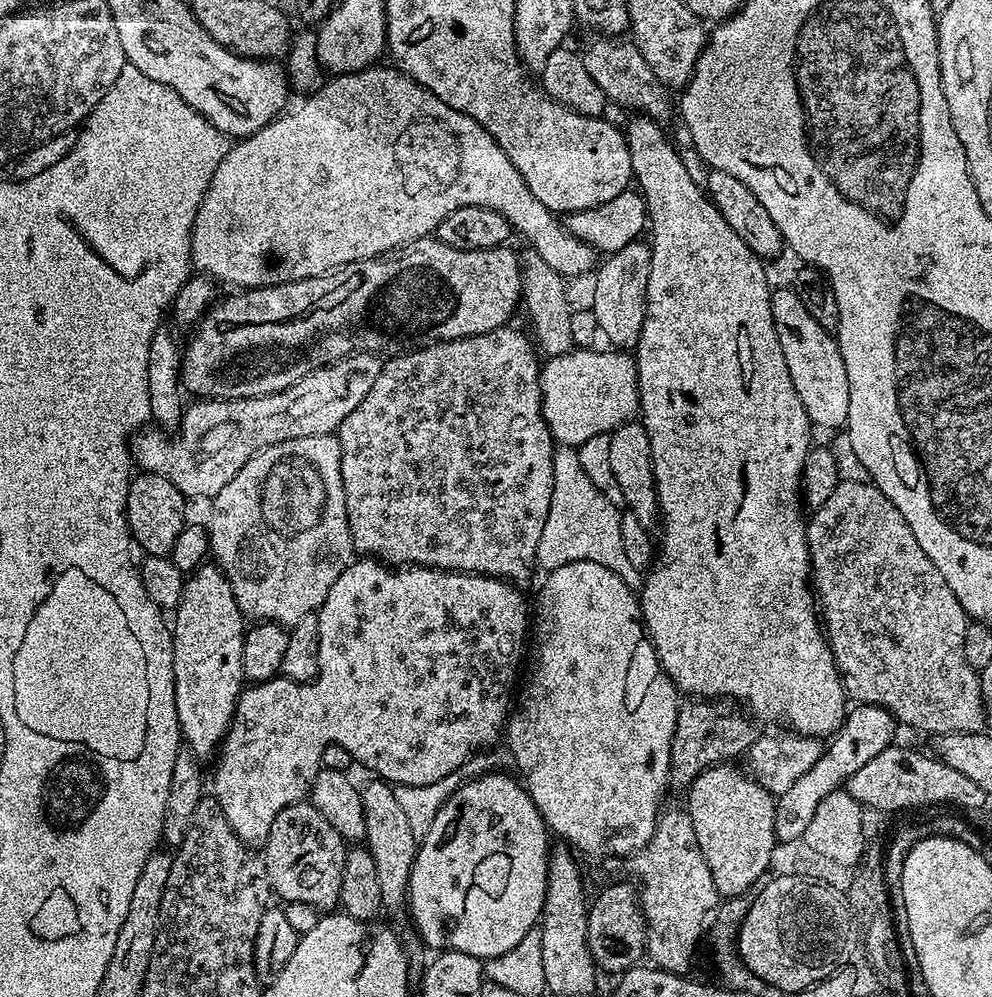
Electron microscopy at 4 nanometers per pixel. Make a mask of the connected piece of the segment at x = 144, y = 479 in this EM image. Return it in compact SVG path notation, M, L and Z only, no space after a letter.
M146 471L133 475L128 482L124 517L128 520L128 530L139 551L141 548L141 553L171 557L174 546L186 527L184 504L186 497L178 490L178 486L174 486L174 482L170 482L170 478L162 478L162 474Z

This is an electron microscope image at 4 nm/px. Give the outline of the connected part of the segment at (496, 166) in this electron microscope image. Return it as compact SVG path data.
M373 66L364 68L360 72L345 72L333 75L325 79L311 94L303 97L304 101L295 108L289 107L280 113L275 120L271 120L262 130L254 134L237 139L229 147L226 158L218 162L218 170L214 170L214 178L210 178L210 186L202 198L202 206L198 206L198 214L194 218L192 227L192 266L197 273L211 278L213 281L224 284L237 284L240 290L249 288L269 288L275 284L289 284L315 276L327 276L335 272L337 268L343 268L345 264L353 264L359 260L369 260L375 256L381 256L383 252L389 252L420 240L423 236L432 236L439 223L448 214L462 207L482 207L494 210L508 219L517 233L521 232L528 241L527 247L532 248L538 254L542 254L546 266L565 278L571 276L584 276L593 271L598 264L598 253L586 242L574 238L570 230L564 228L558 219L557 213L550 211L534 194L530 194L530 186L518 174L514 162L494 142L494 138L474 118L446 106L442 98L430 94L418 82L414 82L404 72L395 66L380 68Z

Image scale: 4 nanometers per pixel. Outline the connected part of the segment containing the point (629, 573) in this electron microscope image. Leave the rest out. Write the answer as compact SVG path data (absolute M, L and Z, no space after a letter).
M560 446L553 451L554 494L550 494L550 514L546 514L546 526L542 526L542 538L538 538L536 563L545 573L558 570L570 562L598 562L606 570L614 570L622 582L632 589L639 589L642 572L626 558L622 547L622 526L619 507L615 508L600 493L600 488L588 477L584 464L575 447Z

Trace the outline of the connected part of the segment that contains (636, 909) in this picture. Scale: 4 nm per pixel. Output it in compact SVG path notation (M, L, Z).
M631 883L628 884L606 885L596 897L591 897L588 905L588 950L601 973L623 974L637 967L646 952L644 911L640 909L637 889Z

